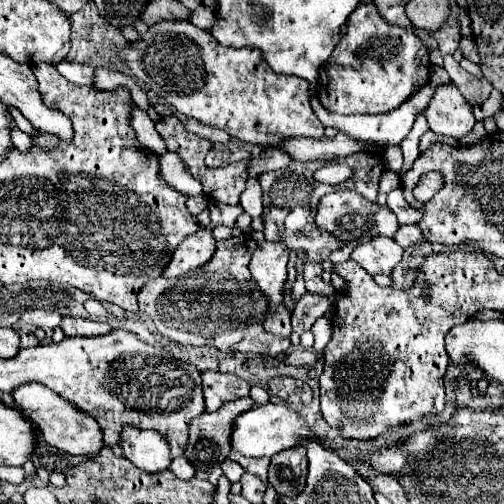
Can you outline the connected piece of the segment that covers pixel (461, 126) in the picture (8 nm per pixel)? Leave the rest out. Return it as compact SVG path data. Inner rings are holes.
M442 85L434 93L434 99L426 109L426 119L434 133L454 139L462 139L476 123L470 103L454 85Z

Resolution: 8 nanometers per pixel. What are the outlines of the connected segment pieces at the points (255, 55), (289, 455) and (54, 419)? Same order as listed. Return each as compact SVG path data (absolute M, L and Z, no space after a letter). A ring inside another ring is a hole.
M190 21L158 23L138 43L114 55L116 59L122 55L130 75L146 83L146 89L158 93L180 113L218 127L240 141L276 147L290 137L324 137L322 123L310 111L310 91L304 79L274 73L262 59L260 49L224 47Z
M294 447L290 451L280 451L270 459L268 479L278 495L296 497L306 487L308 459L306 447Z
M26 383L20 385L18 389L14 389L12 399L16 403L16 407L30 419L36 423L36 427L42 431L46 443L72 453L72 455L96 455L104 443L102 443L102 431L98 427L98 423L94 423L94 419L90 419L88 415L78 413L78 409L68 403L66 399L62 399L60 395L56 395L54 391L50 391L48 387L42 387L42 383Z

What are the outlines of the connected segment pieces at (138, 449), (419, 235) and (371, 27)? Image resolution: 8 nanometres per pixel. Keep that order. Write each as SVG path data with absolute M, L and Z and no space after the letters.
M126 427L126 431L122 431L120 447L124 451L124 457L146 473L162 473L172 463L170 443L152 429L142 431Z
M400 225L398 233L394 235L394 241L396 241L400 247L408 249L408 247L412 247L412 245L424 243L426 239L424 239L424 233L420 231L418 225Z
M362 3L350 15L346 35L320 67L316 95L332 113L388 113L430 81L430 69L430 51L412 29L386 23L374 3Z

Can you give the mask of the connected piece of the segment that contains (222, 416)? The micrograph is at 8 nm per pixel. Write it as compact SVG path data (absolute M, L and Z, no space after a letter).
M242 397L236 401L230 401L226 405L222 405L218 411L214 413L204 413L198 419L194 419L194 423L190 425L190 441L188 441L188 449L184 453L184 457L196 467L198 473L212 473L212 469L220 467L220 463L228 457L232 445L230 445L230 437L232 437L232 429L234 429L234 421L250 411L254 407L254 401L250 397Z

